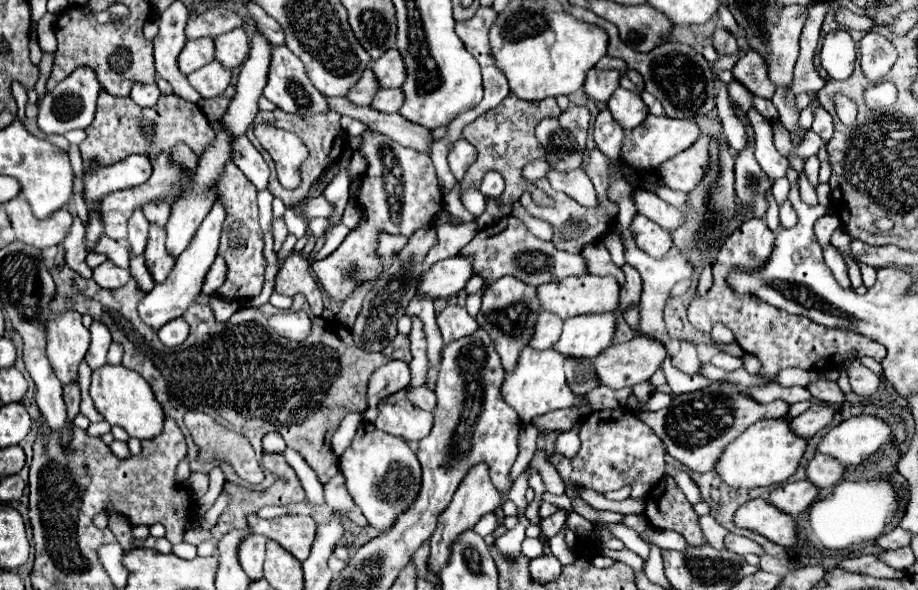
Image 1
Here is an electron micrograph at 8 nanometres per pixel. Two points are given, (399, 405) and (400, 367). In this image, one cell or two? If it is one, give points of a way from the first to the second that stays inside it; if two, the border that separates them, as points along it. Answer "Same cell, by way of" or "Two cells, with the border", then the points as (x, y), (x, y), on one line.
Two cells, with the border (374, 423), (376, 418), (378, 418), (380, 402), (384, 401), (384, 398), (388, 398), (388, 396), (396, 395), (403, 389), (407, 389)

